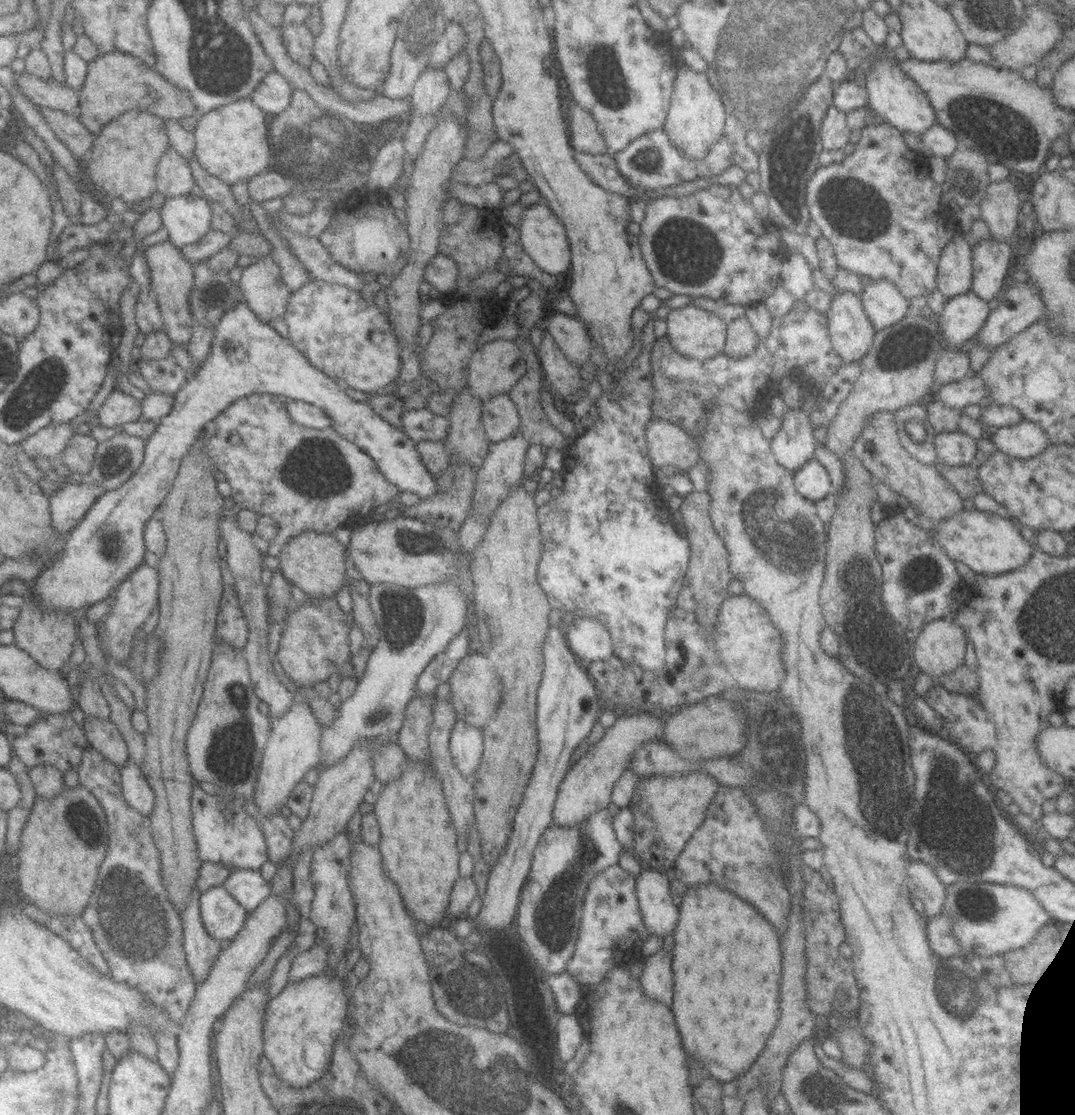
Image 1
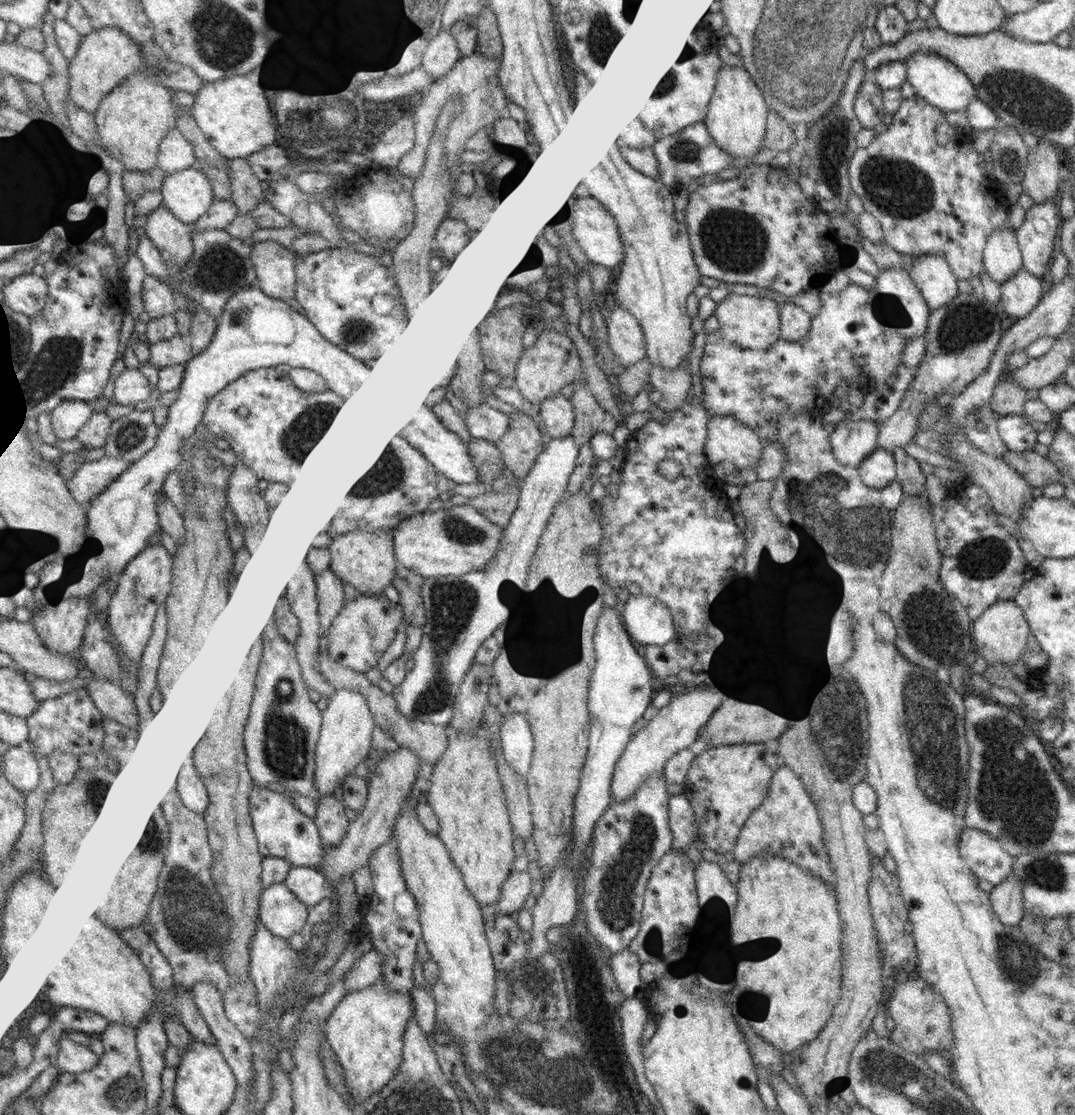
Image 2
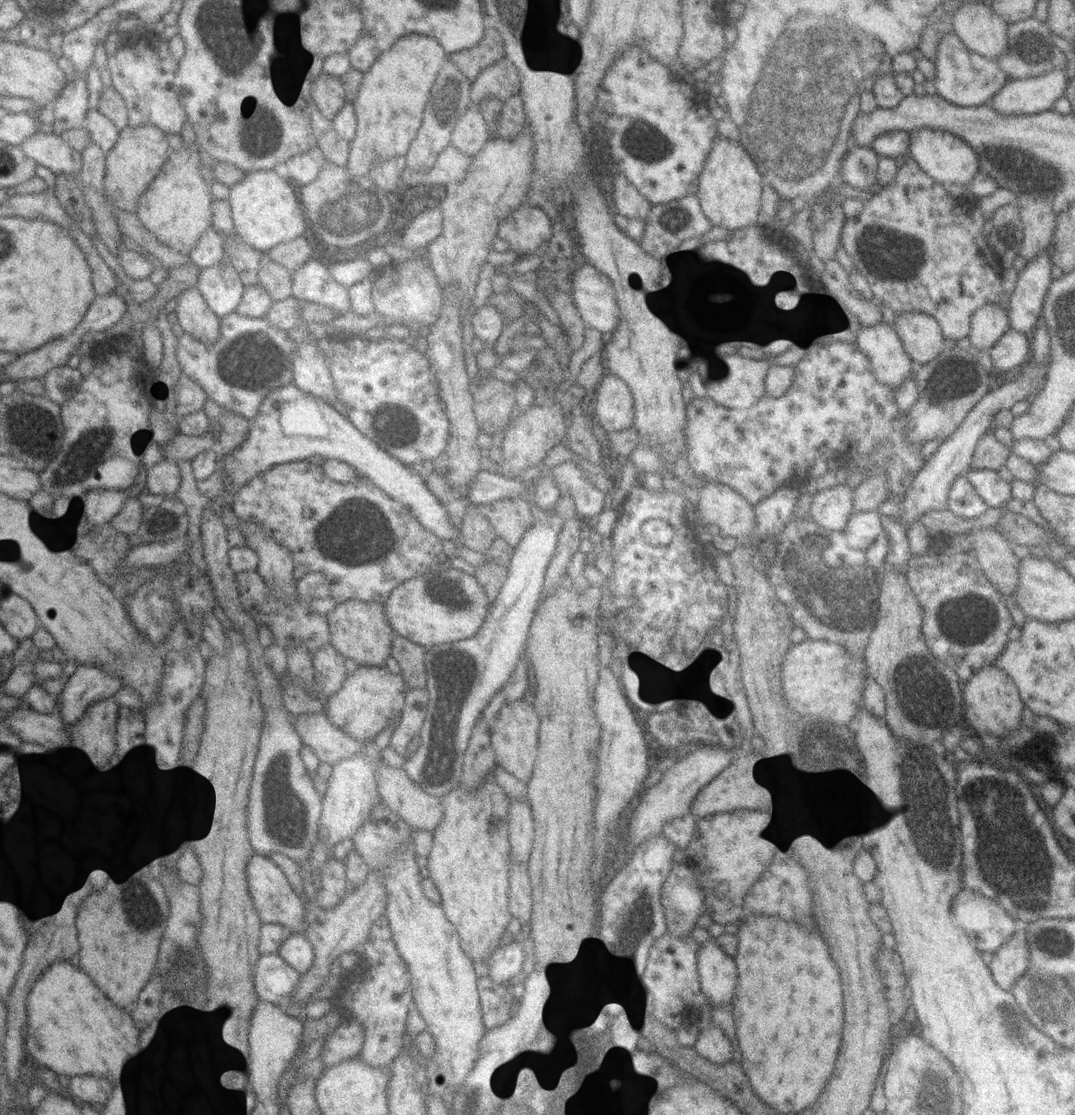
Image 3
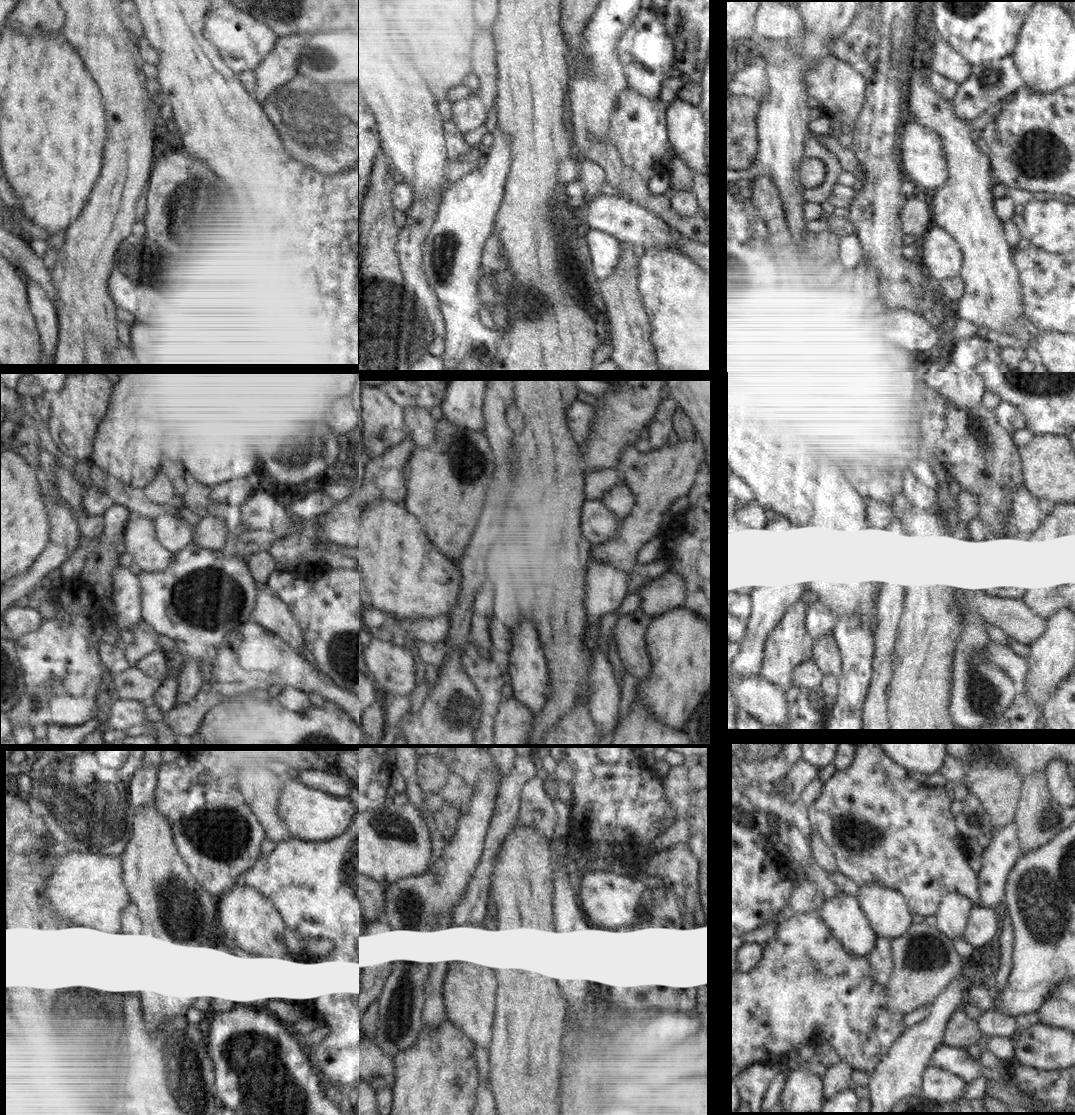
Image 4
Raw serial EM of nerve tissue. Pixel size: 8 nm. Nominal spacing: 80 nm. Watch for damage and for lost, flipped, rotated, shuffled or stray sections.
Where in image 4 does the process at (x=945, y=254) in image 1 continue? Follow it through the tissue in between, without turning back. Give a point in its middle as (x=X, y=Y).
(x=954, y=910)

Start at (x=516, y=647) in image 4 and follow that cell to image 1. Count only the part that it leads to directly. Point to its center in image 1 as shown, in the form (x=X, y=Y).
(x=137, y=1091)

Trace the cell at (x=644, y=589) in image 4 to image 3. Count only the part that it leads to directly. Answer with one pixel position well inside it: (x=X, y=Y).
(x=345, y=1042)

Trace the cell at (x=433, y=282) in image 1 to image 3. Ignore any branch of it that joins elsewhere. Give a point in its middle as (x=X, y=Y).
(x=487, y=324)

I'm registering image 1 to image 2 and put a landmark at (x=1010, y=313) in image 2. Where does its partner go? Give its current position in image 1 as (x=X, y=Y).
(x=954, y=331)

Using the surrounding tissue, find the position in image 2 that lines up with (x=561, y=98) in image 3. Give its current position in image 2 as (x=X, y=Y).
(x=530, y=8)

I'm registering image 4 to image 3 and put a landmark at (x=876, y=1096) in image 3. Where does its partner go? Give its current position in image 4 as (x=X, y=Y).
(x=139, y=219)

